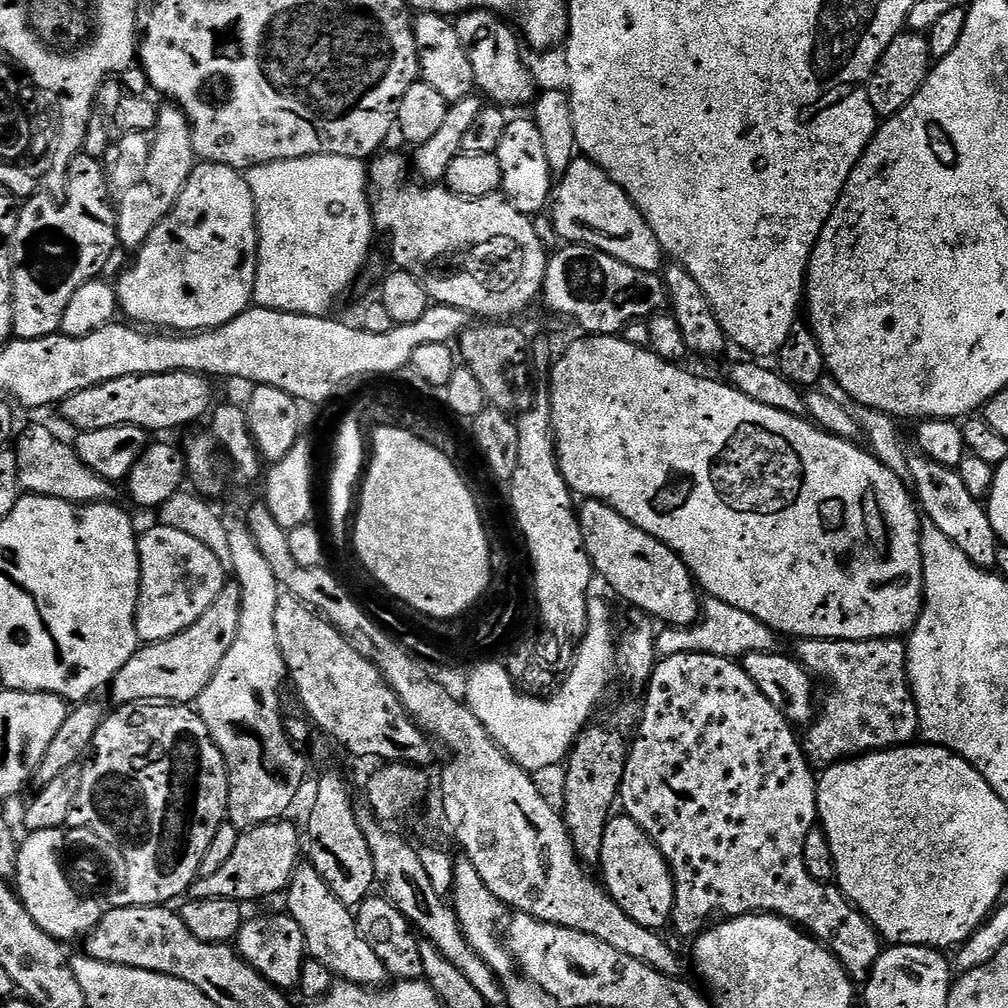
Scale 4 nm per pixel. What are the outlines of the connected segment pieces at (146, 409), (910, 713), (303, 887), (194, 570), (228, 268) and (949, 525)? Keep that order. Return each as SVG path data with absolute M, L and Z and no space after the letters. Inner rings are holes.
M197 372L114 378L66 397L62 401L62 409L65 418L80 432L106 430L106 426L123 424L133 424L149 434L168 432L171 428L184 428L209 415L213 407L212 384L209 377L200 376Z
M903 639L805 640L794 651L795 659L817 677L825 676L832 689L824 709L807 725L802 736L805 756L816 766L839 764L866 752L907 745L917 739L920 715L912 696L908 646Z
M304 862L297 867L286 889L287 896L287 915L298 922L306 941L307 955L322 962L322 966L331 970L333 977L361 986L380 986L383 980L389 979L386 966L382 966L378 954L374 954L366 938L360 936L353 909L332 893L322 874L318 874L311 863Z
M155 526L139 537L140 546L140 597L136 607L136 629L141 645L157 644L174 634L182 634L222 594L226 583L226 569L213 552L206 550L202 542L182 534L182 530L170 530Z
M215 162L197 163L193 168L182 194L176 199L176 204L172 208L172 213L167 216L161 224L156 226L150 238L135 253L136 261L124 272L124 277L118 283L118 308L121 313L124 312L129 321L135 322L140 326L155 326L160 330L175 330L180 334L191 334L194 332L207 332L211 329L222 326L238 314L248 311L253 303L254 282L256 281L256 247L260 237L256 235L256 203L252 197L252 191L248 185L247 179L243 175L236 173L237 169L230 164L218 164Z
M923 454L910 455L909 466L914 494L923 515L932 520L934 526L938 526L938 530L942 530L942 534L946 534L946 538L950 538L950 542L954 542L954 546L974 562L974 566L995 569L998 537L988 517L988 509L974 498L974 494L970 494L970 490L966 490L959 471L942 466Z

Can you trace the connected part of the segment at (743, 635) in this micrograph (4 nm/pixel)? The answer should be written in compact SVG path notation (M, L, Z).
M708 596L703 601L699 617L695 622L679 626L664 626L661 629L661 632L655 633L656 654L660 658L682 654L683 652L709 652L715 656L743 658L755 652L775 652L781 647L779 646L781 637L770 626L766 626L766 622L754 618L754 614L746 614L746 610L738 610L738 606L730 606L713 596Z

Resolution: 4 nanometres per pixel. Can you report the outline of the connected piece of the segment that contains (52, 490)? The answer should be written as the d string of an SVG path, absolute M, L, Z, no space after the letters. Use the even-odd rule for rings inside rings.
M36 424L24 432L24 437L14 444L16 461L18 462L18 478L21 489L33 496L49 496L65 500L71 504L94 504L112 502L117 499L117 485L111 480L103 480L76 452L71 443L63 444L54 433L42 425Z

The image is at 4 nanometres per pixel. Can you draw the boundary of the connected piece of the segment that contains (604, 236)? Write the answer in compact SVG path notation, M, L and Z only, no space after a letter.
M577 158L570 170L559 177L550 204L550 219L561 241L597 248L626 262L626 266L634 266L634 270L660 272L665 267L666 253L638 206L593 160Z

